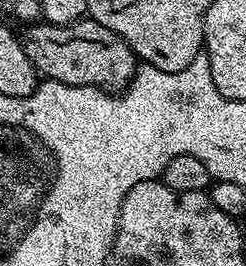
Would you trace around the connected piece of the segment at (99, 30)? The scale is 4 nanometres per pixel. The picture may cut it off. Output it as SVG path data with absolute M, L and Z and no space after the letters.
M81 19L73 25L32 23L22 33L22 44L30 63L41 78L61 81L67 85L127 86L138 68L138 58L131 45L102 23Z

